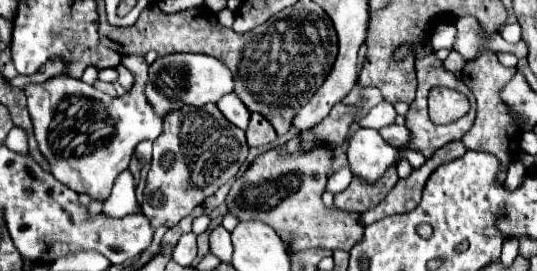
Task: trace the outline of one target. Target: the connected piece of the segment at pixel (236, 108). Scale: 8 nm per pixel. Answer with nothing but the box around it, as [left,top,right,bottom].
[217,94,251,130]

